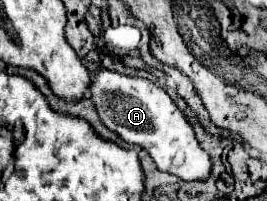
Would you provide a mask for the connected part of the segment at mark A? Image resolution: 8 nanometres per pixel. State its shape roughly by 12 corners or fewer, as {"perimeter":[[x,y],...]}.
{"perimeter":[[98,68],[90,100],[106,128],[158,170],[204,180],[210,158],[148,78]]}

